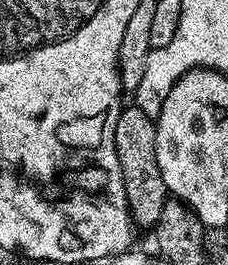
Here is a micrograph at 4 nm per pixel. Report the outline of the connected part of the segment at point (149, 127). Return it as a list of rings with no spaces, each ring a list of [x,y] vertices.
[[[133,105],[123,106],[116,121],[114,144],[124,177],[124,193],[128,197],[130,218],[133,219],[135,228],[152,229],[160,221],[160,209],[164,209],[168,198],[164,177],[156,161],[156,120],[148,117],[144,109]]]

